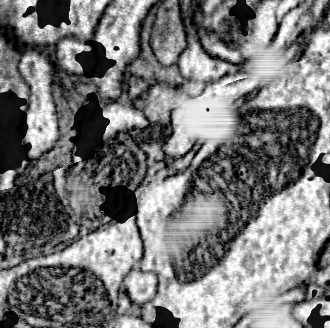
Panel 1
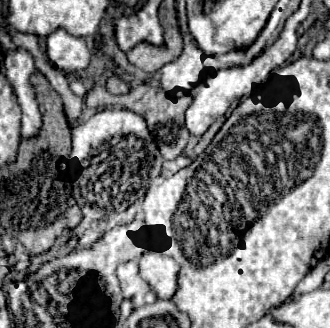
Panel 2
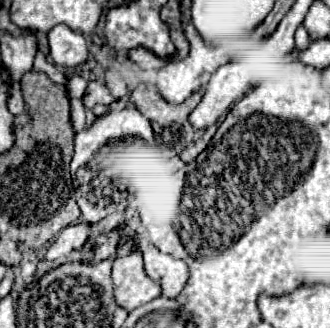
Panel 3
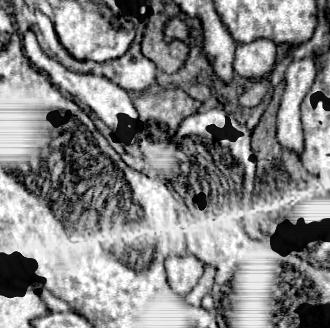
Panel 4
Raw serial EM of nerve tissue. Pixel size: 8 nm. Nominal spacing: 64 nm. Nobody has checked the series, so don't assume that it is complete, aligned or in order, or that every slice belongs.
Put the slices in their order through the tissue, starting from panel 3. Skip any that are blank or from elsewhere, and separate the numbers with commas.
3, 2, 4, 1

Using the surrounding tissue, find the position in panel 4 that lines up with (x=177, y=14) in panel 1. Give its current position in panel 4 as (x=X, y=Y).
(x=154, y=21)

